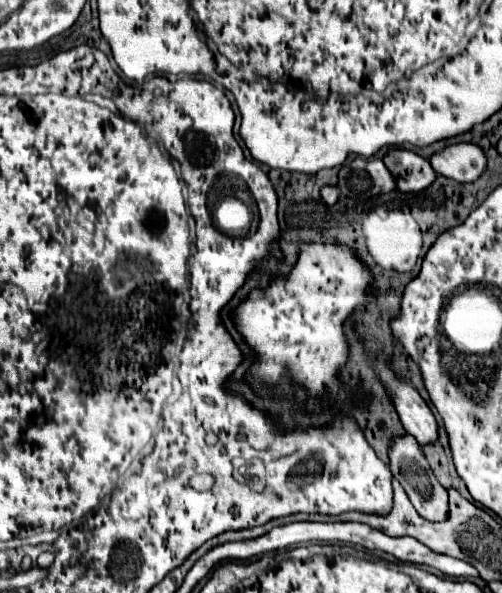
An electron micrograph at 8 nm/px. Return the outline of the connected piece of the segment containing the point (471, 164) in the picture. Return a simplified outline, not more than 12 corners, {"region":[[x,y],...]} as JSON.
{"region":[[448,144],[428,158],[436,174],[474,182],[486,168],[476,144]]}

